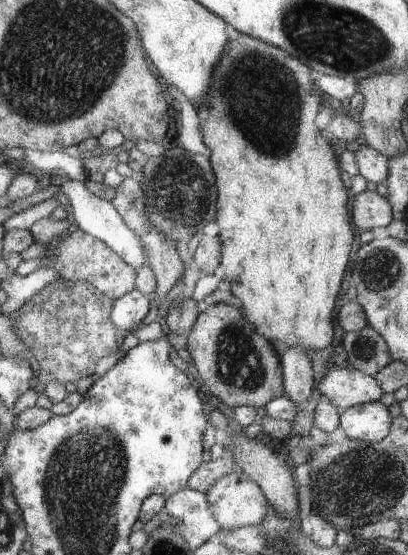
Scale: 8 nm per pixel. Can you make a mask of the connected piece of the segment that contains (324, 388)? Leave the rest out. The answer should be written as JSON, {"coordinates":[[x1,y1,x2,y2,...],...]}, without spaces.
{"coordinates":[[336,367,335,370,328,371,320,380,318,389,322,397,326,397,342,411,378,402,385,393,376,377,354,367]]}

